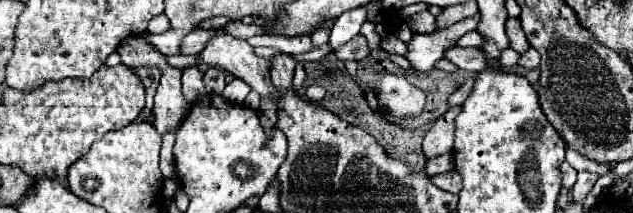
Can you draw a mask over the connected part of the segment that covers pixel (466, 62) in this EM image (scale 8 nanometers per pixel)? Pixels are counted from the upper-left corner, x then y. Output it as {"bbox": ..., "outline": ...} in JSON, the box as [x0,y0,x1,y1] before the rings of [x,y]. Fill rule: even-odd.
{"bbox":[444,46,484,72],"outline":[[[454,46],[454,48],[448,48],[444,52],[444,58],[450,60],[454,66],[458,66],[460,70],[466,70],[466,72],[476,72],[484,66],[484,54],[480,52],[480,48],[460,48],[460,46]]]}

